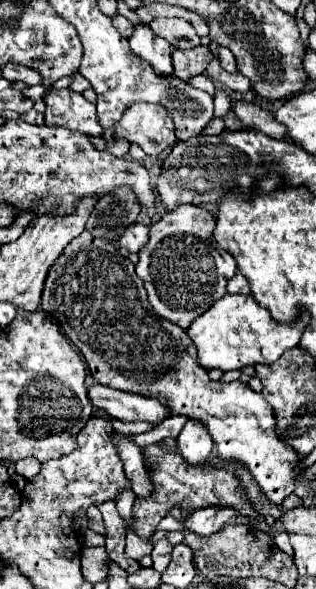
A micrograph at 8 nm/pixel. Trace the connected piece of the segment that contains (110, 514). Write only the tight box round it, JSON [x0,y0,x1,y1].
[98,500,140,572]

